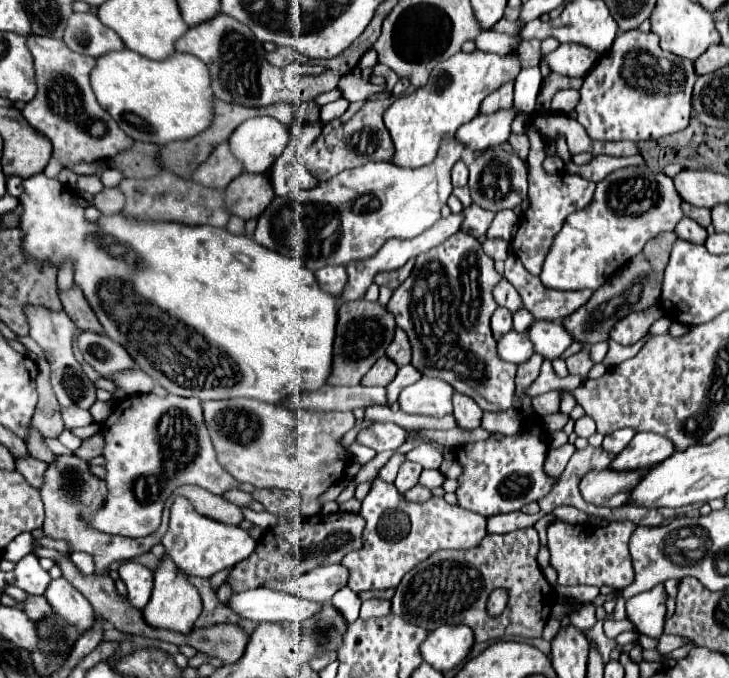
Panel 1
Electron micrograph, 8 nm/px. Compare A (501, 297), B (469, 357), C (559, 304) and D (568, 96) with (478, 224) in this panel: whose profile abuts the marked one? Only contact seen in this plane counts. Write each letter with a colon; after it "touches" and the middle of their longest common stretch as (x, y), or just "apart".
A: apart
B: touches (469, 234)
C: apart
D: apart

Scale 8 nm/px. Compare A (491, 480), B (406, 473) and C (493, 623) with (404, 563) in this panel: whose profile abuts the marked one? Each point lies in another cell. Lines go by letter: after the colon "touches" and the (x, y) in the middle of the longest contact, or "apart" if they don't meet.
A: touches (472, 510)
B: touches (397, 489)
C: touches (434, 552)

